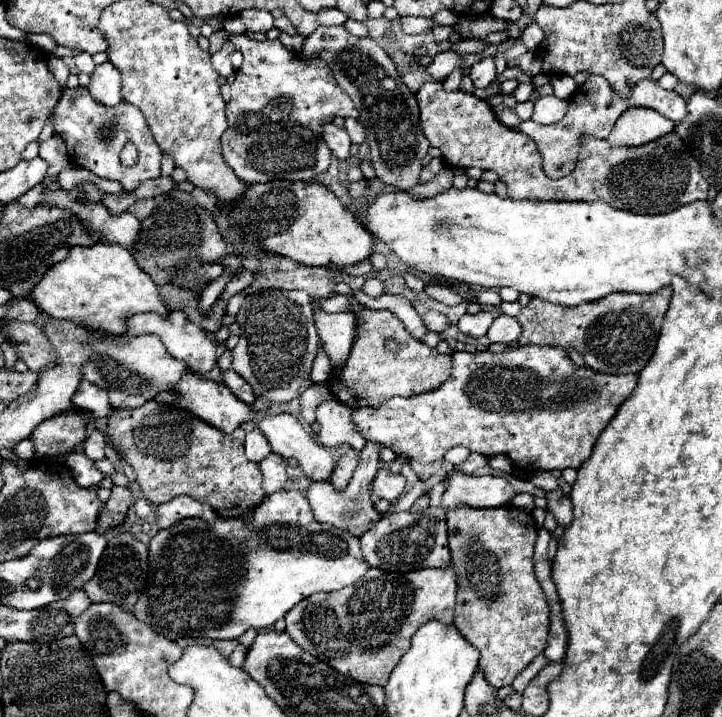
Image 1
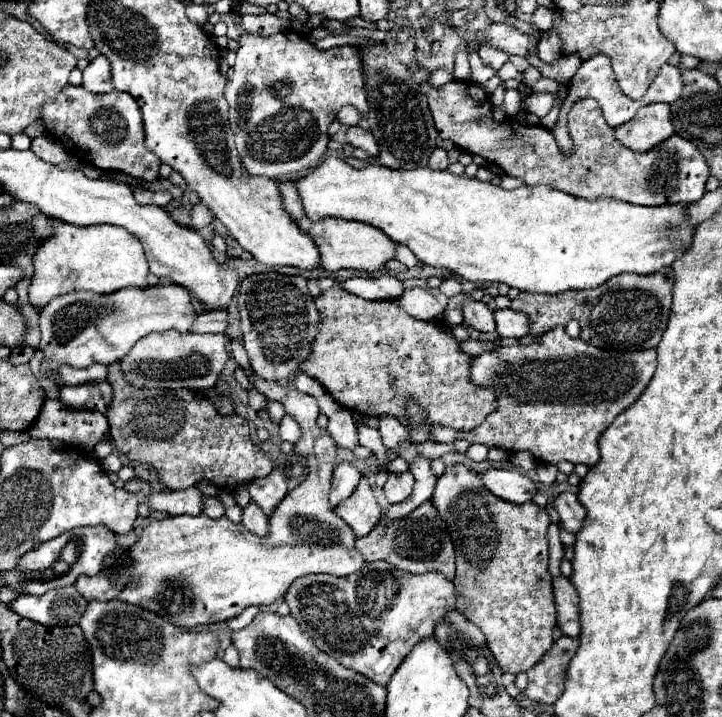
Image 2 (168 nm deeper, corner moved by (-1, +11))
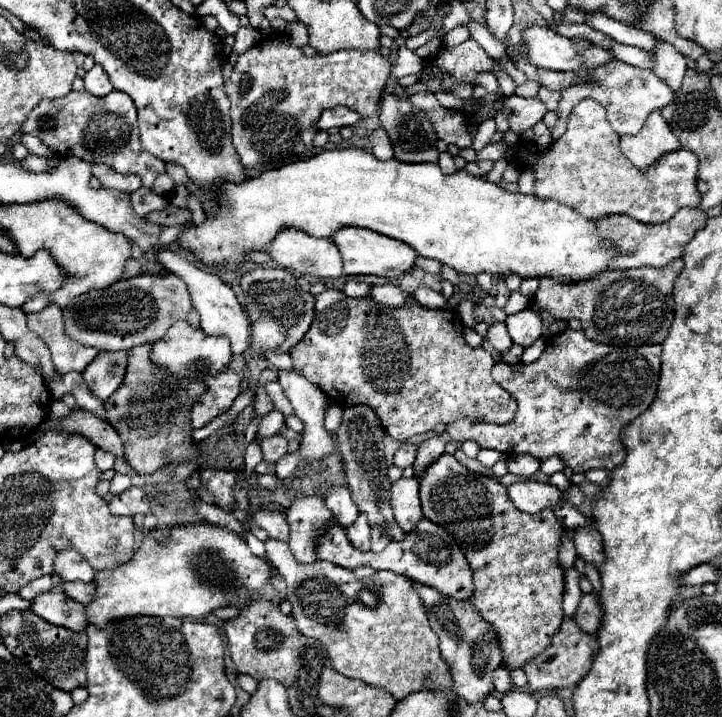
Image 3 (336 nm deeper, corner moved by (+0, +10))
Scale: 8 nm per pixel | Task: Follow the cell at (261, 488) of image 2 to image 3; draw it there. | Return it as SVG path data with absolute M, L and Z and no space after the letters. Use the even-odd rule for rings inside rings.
M262 505L258 511L254 511L254 523L258 527L262 527L272 539L280 539L280 541L288 541L288 525L286 525L286 517L282 511L278 509L268 509L266 505Z

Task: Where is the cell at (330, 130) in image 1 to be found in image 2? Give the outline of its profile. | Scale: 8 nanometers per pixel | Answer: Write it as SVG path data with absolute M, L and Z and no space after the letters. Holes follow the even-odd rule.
M361 126L349 128L349 132L347 132L347 142L349 142L351 146L357 146L357 148L365 150L365 152L367 152L369 156L373 156L373 158L379 156L379 146L377 146L373 134L371 134L369 130L363 130Z

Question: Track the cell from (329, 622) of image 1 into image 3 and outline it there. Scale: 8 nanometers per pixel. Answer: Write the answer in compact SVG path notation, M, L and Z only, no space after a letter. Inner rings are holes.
M266 539L266 553L270 561L276 561L278 573L286 579L286 599L292 603L292 617L296 619L296 627L306 637L318 639L332 659L332 665L338 673L360 679L368 685L382 687L392 693L394 699L402 699L408 693L430 685L452 689L454 681L448 671L448 665L440 657L438 637L428 625L428 615L420 595L414 589L414 581L396 575L392 571L376 571L368 579L356 579L350 569L338 567L330 561L320 561L316 565L300 565L294 561L288 543Z

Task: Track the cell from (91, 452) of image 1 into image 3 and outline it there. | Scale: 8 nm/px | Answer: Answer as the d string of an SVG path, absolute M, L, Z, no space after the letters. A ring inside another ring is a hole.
M96 449L96 465L98 465L100 471L112 469L114 459L116 459L116 457L112 457L112 453L108 453L108 451L104 451L104 449Z

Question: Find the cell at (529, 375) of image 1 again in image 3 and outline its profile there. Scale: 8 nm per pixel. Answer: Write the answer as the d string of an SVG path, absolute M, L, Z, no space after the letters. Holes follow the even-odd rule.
M566 329L554 335L544 353L530 365L520 365L514 369L506 363L496 363L492 369L493 379L518 401L516 417L508 425L488 425L472 423L468 419L450 423L446 433L452 441L476 441L484 449L494 449L500 453L528 453L540 461L548 457L560 457L574 473L584 473L586 469L614 469L622 465L626 451L620 443L620 429L638 417L656 397L658 371L660 371L660 345L642 347L614 347L602 345L586 339L582 331Z

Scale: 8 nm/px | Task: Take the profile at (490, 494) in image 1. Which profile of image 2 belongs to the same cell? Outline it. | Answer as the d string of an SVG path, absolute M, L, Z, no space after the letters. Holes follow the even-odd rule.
M491 468L491 470L485 470L481 478L485 480L485 486L489 488L489 492L493 492L495 496L511 504L531 502L539 490L539 486L527 474L523 472L519 474L515 470Z

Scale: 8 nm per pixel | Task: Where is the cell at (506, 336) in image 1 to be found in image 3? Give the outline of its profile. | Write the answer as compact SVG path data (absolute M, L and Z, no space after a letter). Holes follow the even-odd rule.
M530 309L508 315L504 323L508 327L508 333L510 333L512 341L522 345L522 347L532 345L542 335L542 319L540 319L540 315L536 315Z

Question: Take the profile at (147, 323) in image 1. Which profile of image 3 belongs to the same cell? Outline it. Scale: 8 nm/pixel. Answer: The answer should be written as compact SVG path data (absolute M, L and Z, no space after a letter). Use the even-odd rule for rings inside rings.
M138 275L128 281L114 283L102 291L82 293L72 299L64 313L64 329L68 337L98 351L128 351L136 345L156 343L180 319L186 319L190 295L186 283L176 275Z

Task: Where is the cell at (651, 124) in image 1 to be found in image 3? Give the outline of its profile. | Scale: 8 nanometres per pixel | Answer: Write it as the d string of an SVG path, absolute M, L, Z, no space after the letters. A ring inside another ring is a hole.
M656 111L648 115L648 121L640 133L632 137L620 137L620 149L638 169L646 169L658 157L680 149L680 143L670 131L662 113Z

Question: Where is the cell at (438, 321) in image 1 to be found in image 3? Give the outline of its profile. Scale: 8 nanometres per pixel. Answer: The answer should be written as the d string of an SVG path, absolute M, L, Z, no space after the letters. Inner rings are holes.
M380 285L380 287L372 287L370 297L386 307L400 307L400 305L410 305L414 301L414 295L408 291L402 291L398 285Z

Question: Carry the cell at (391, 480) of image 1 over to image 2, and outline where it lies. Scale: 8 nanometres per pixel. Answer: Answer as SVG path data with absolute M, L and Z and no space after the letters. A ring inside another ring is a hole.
M407 470L403 474L393 474L389 472L389 480L387 484L383 486L383 492L385 492L385 498L395 504L395 502L403 502L411 490L413 490L413 484L415 484L415 478L413 474Z

